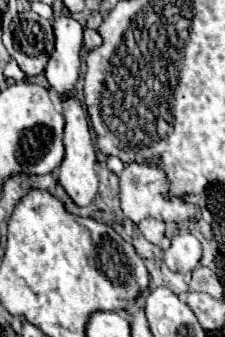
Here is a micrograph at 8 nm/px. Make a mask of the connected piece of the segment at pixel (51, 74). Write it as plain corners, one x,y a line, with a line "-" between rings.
55,17
55,49
45,67
45,77
57,95
63,91
75,91
81,65
81,47
83,47
83,27
73,17

